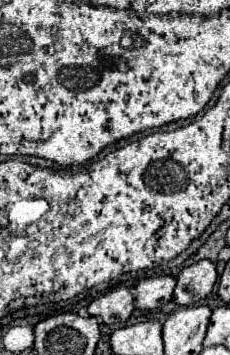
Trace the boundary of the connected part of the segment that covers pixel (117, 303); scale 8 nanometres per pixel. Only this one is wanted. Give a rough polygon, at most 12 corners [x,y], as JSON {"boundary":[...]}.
{"boundary":[[127,287],[93,299],[89,315],[107,325],[125,323],[134,309]]}

